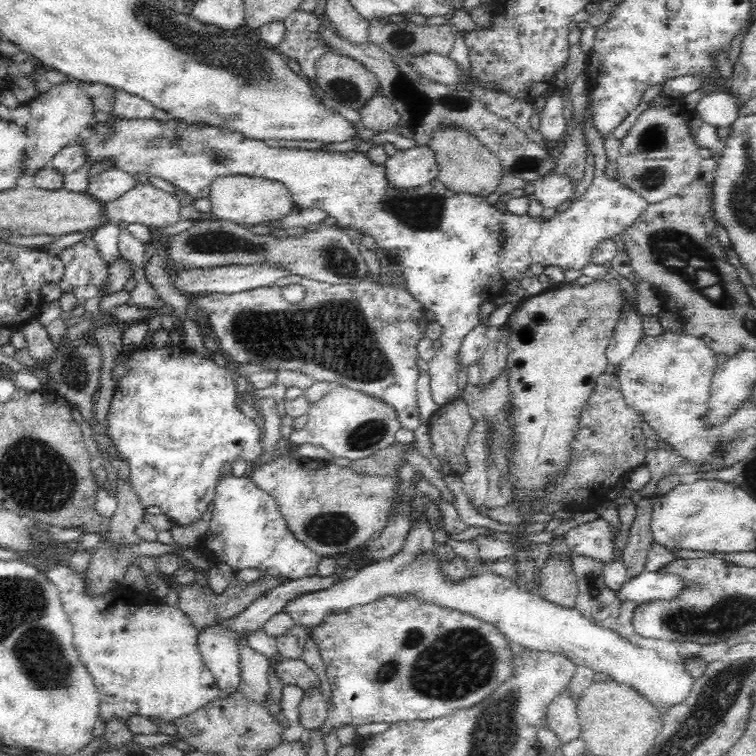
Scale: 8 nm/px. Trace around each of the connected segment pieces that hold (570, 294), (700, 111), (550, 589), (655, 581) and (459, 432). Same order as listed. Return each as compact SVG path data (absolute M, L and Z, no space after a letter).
M596 280L587 285L563 284L547 288L542 294L526 298L520 304L508 321L508 333L505 336L505 370L506 383L509 387L508 405L504 410L504 422L508 423L508 448L505 449L504 459L508 459L505 465L504 480L508 483L508 488L512 491L508 504L512 504L514 508L518 508L521 513L534 514L534 512L542 512L547 504L547 496L550 495L551 486L556 481L563 479L567 475L567 470L571 468L572 458L574 458L575 436L579 434L579 422L583 415L583 408L587 406L588 399L591 399L592 392L597 386L597 378L604 373L604 369L608 366L607 348L614 332L618 316L620 316L620 308L622 308L622 288L617 281Z
M725 89L712 91L701 97L694 113L716 129L730 127L736 121L736 95Z
M551 554L543 564L539 579L543 582L540 588L540 597L547 602L562 605L565 608L572 609L577 607L577 597L579 589L577 588L577 576L572 571L572 561L564 554Z
M667 569L656 570L656 572L644 571L635 576L631 581L626 581L616 596L622 601L634 601L640 603L656 602L664 600L680 600L686 592L704 588L700 581L696 585L687 582L687 577L679 573L670 572Z
M457 398L451 403L439 406L432 415L432 418L428 420L431 450L440 460L441 464L446 462L451 466L453 474L460 475L466 470L464 446L466 446L466 438L468 438L468 432L470 432L473 422L474 420L470 416L467 404L460 398Z

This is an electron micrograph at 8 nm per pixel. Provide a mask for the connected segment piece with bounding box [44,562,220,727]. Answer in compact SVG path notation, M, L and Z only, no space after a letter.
M58 562L45 569L44 573L59 590L63 612L73 629L72 644L76 648L77 660L92 677L99 694L98 715L102 720L108 722L118 718L128 724L132 716L142 716L171 727L174 720L190 716L220 696L216 679L204 665L199 652L199 631L177 606L147 604L146 600L138 598L130 600L131 590L122 583L111 592L92 596L88 590L87 570L76 572L69 563Z

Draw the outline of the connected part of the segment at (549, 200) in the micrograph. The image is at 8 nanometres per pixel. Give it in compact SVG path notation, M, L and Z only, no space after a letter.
M552 173L533 182L536 187L534 195L543 208L555 208L571 198L578 186L576 182L578 181L572 181L568 175Z

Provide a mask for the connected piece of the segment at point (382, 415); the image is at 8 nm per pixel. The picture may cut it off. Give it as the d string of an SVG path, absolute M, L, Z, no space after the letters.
M332 384L327 394L311 404L304 426L292 425L288 443L315 444L325 448L336 457L360 460L391 447L396 441L394 434L401 426L396 411L390 405L362 392Z

